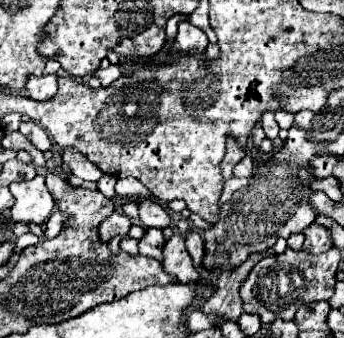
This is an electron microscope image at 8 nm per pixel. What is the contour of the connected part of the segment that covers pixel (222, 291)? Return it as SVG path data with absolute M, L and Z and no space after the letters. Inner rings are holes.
M253 252L239 268L221 272L221 276L217 280L217 292L213 292L213 296L203 304L201 310L207 316L217 316L225 322L227 320L235 322L243 314L243 306L241 306L241 298L239 298L239 286L245 280L245 276L249 274L249 270L263 258L263 254L265 252Z

